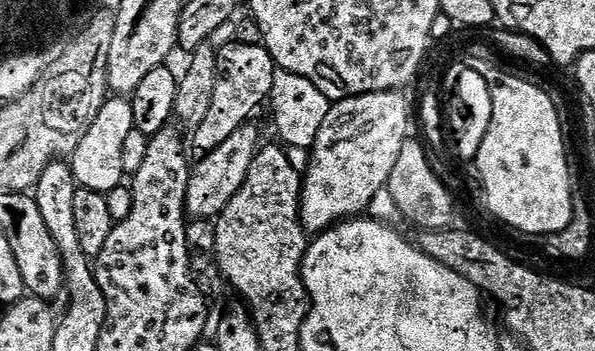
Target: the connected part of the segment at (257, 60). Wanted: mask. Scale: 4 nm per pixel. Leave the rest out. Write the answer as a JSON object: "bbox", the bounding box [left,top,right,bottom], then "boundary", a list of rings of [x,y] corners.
{"bbox":[194,42,277,157],"boundary":[[[230,42],[218,49],[216,58],[216,86],[214,87],[213,102],[206,112],[204,122],[194,128],[195,148],[200,157],[207,156],[217,150],[242,124],[248,123],[251,116],[259,107],[268,103],[273,90],[274,72],[277,69],[274,58],[267,53],[262,44],[245,46],[238,42]]]}

